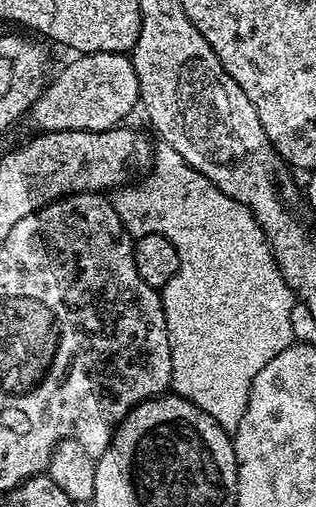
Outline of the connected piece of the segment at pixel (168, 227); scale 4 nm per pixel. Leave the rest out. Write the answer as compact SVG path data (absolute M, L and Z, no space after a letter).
M164 143L156 146L144 176L128 187L116 190L111 200L123 224L151 227L152 232L171 239L175 251L179 251L179 271L175 271L172 279L160 290L171 347L171 389L176 396L207 411L225 433L232 435L239 427L239 419L243 419L243 411L247 411L247 399L255 375L259 375L279 351L294 344L291 307L295 303L295 294L279 271L265 232L246 205L223 195L223 191L195 171L179 151Z

